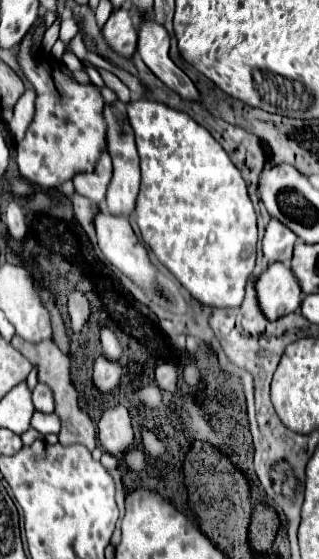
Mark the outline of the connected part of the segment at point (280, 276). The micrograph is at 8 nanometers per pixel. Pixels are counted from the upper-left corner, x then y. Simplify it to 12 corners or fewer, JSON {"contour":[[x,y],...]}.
{"contour":[[271,263],[255,287],[271,321],[295,313],[301,285],[285,263]]}

